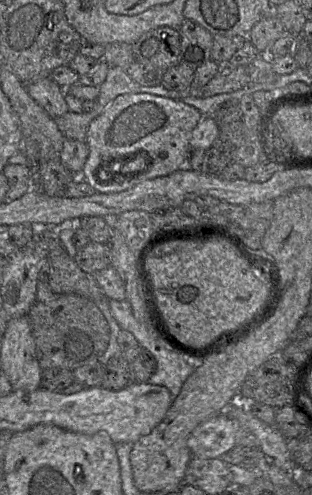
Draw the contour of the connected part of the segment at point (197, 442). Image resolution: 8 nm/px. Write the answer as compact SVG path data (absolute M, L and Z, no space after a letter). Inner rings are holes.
M225 413L200 423L192 431L187 441L192 457L220 458L237 445L240 428L239 423Z

